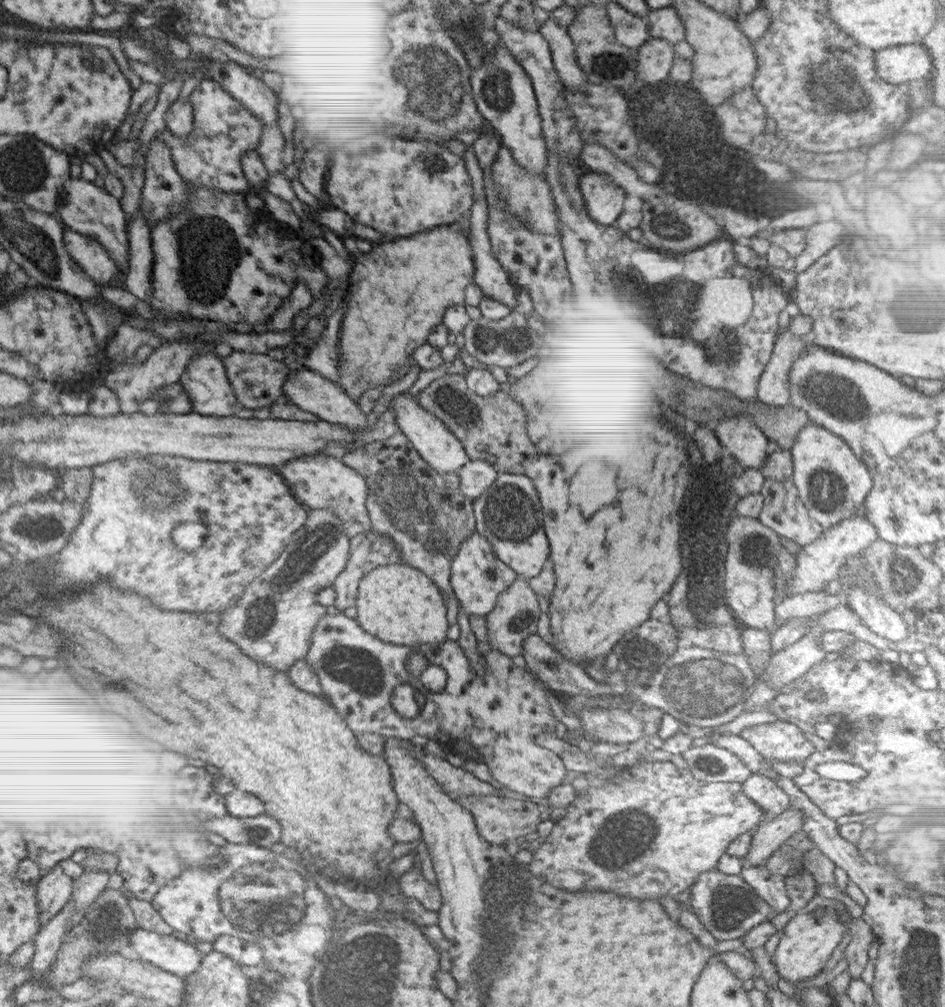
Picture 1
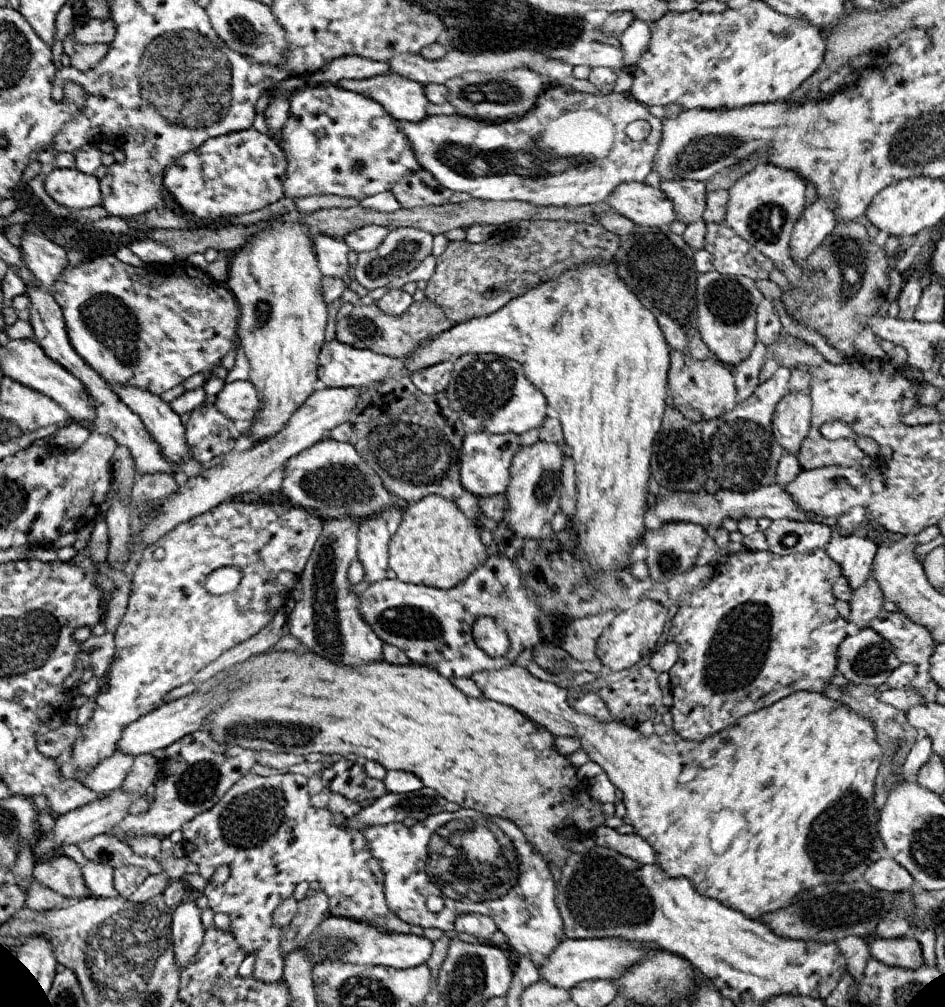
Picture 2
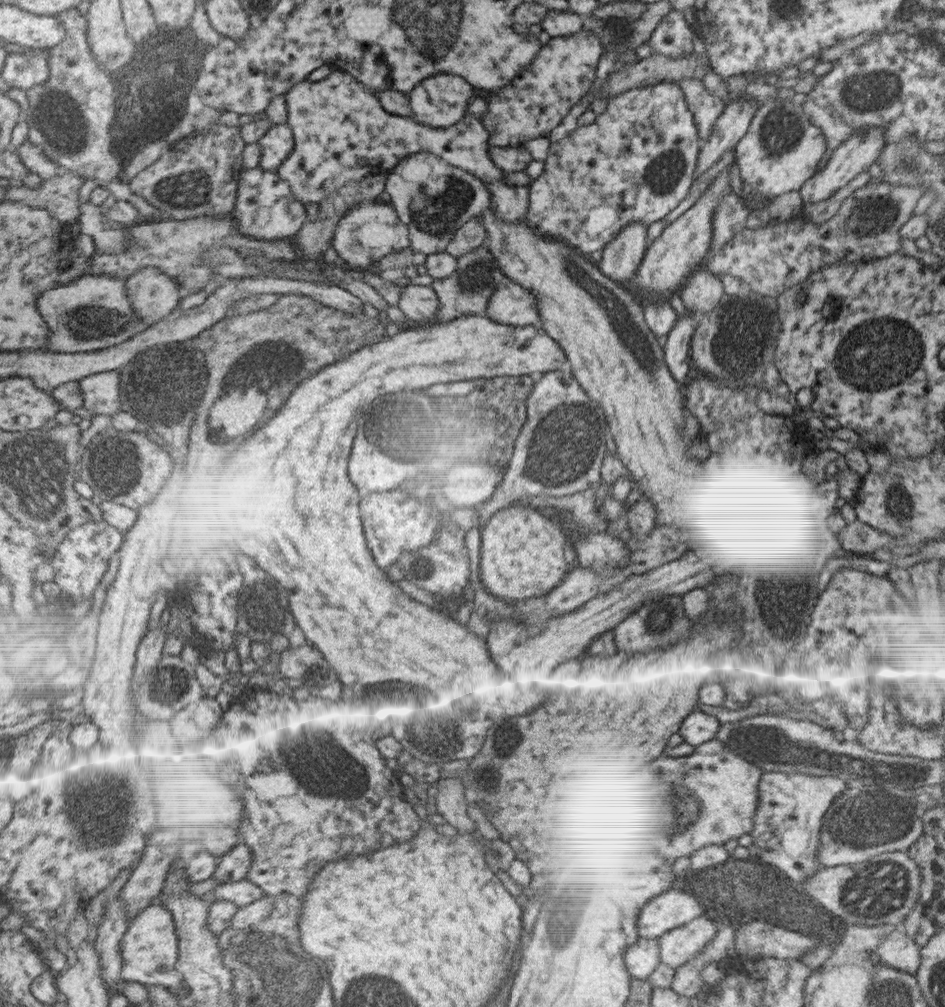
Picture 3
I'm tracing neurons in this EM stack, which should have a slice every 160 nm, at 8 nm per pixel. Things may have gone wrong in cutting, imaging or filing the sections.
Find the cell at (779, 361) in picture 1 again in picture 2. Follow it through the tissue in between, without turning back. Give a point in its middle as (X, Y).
(688, 198)

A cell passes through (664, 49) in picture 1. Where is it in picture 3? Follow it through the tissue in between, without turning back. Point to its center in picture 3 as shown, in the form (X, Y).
(227, 15)

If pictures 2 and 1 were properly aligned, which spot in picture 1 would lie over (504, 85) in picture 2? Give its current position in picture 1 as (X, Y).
(697, 228)

